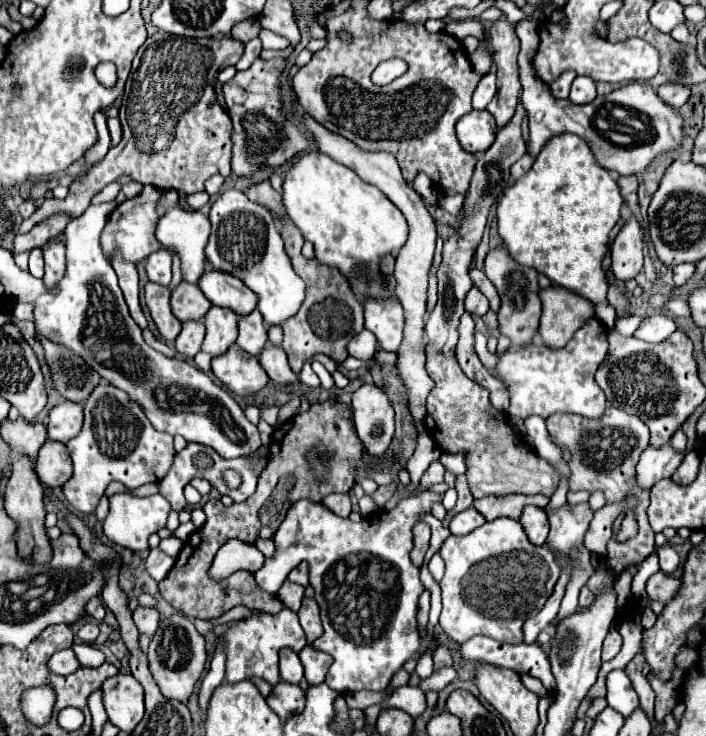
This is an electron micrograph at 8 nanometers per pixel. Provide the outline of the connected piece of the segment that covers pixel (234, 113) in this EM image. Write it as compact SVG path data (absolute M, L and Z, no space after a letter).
M258 58L248 70L236 72L232 80L224 84L224 100L228 108L228 116L232 120L232 174L238 178L250 178L262 170L278 170L304 152L310 146L310 138L296 124L292 124L282 112L282 92L280 92L280 76L286 68L284 58L262 60Z

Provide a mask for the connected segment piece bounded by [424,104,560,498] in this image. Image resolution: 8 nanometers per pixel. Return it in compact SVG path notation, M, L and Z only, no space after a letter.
M518 104L514 118L502 130L498 130L494 144L482 152L476 162L474 176L458 214L458 228L448 234L442 248L442 262L438 266L438 304L426 322L426 336L430 340L426 348L426 372L434 380L434 388L426 398L426 430L432 440L444 452L466 450L466 476L474 498L504 496L504 494L546 494L552 496L558 486L556 470L540 458L536 452L514 434L508 426L508 418L490 404L490 394L480 384L472 382L454 360L454 348L458 342L458 322L464 314L464 298L472 288L468 276L472 256L482 240L490 206L502 196L506 186L510 186L510 166L520 160L528 150L520 132L520 122L524 118L524 108Z

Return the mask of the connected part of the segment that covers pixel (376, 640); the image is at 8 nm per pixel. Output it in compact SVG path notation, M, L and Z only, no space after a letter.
M430 490L418 492L410 498L400 500L396 508L376 514L374 520L364 518L358 524L336 516L334 512L326 510L326 506L320 502L298 500L298 504L290 506L282 526L274 534L274 544L276 544L274 558L266 560L266 564L254 576L260 590L274 596L282 588L288 572L296 568L302 560L308 562L310 584L316 590L316 602L320 606L320 616L324 626L324 634L318 640L314 640L312 646L334 656L334 664L330 666L326 676L326 684L332 690L358 692L364 688L380 692L390 684L392 676L404 666L408 658L418 660L420 634L416 628L416 612L418 612L418 596L424 590L424 586L418 578L418 568L410 560L410 552L414 548L412 528L420 522L420 516L432 512L432 506L436 502L442 502L442 498L444 494L436 494Z

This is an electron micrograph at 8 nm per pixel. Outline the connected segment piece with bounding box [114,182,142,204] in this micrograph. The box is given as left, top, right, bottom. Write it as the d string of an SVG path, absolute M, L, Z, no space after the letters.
M132 182L132 184L128 184L128 186L124 186L120 192L118 192L118 196L116 196L116 204L122 204L122 200L128 200L130 196L136 196L138 192L142 190L142 184L140 182Z

